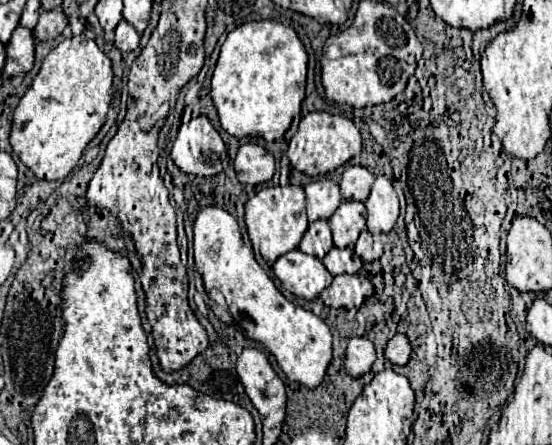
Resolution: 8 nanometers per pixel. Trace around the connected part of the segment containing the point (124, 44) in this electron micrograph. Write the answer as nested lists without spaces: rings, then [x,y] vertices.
[[[120,21],[118,27],[116,27],[116,35],[114,35],[114,47],[120,51],[120,53],[130,53],[130,51],[136,51],[138,49],[138,43],[140,43],[140,35],[136,33],[136,29],[128,23],[128,21]]]

